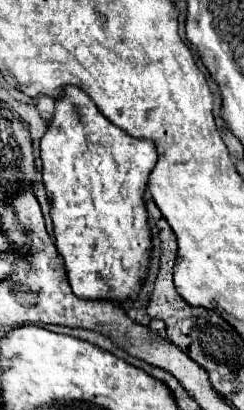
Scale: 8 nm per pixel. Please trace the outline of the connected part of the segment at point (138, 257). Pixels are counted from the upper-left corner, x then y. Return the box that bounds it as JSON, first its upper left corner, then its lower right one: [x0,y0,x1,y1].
[41,87,157,303]

